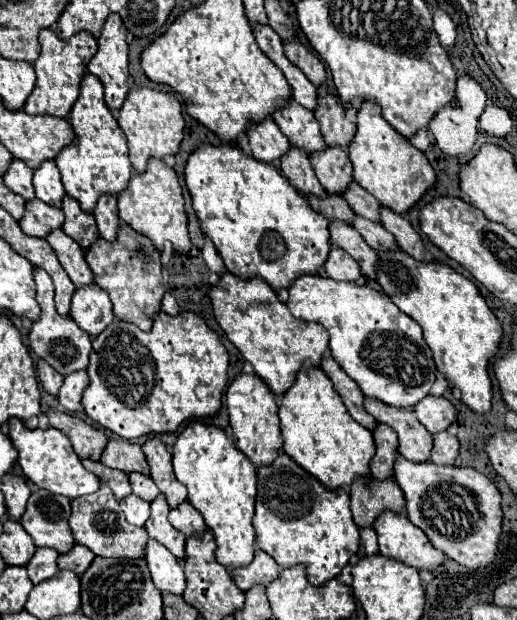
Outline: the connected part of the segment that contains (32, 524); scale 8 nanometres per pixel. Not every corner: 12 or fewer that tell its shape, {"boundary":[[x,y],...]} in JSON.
{"boundary":[[34,490],[20,522],[38,548],[74,546],[68,498]]}

